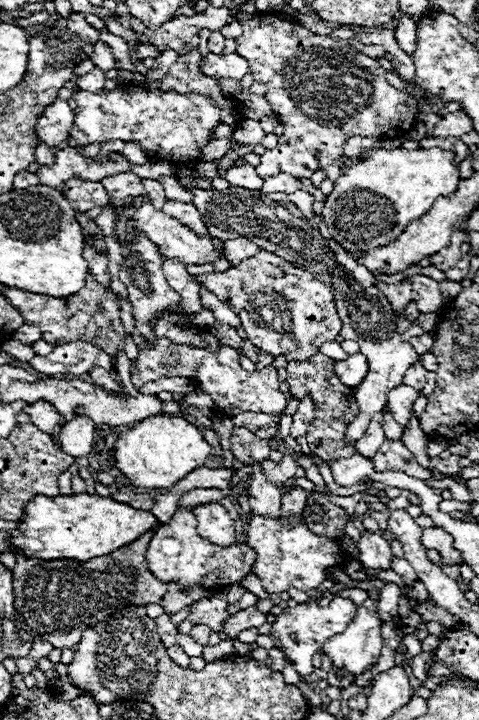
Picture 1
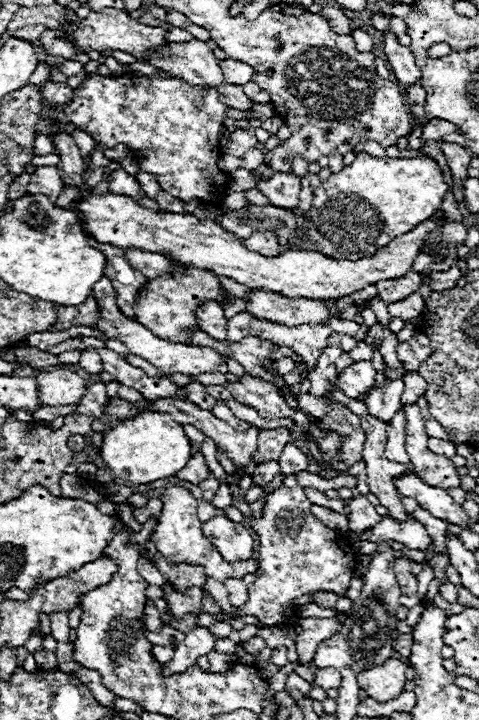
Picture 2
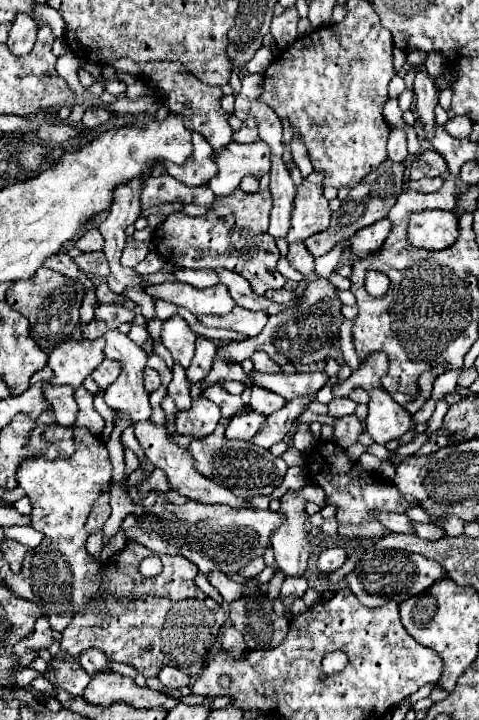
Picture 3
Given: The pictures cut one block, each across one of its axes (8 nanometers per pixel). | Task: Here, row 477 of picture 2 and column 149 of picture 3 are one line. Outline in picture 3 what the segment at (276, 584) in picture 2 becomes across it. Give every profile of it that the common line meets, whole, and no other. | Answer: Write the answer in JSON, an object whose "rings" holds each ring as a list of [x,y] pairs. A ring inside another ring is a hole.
{"rings":[[[164,282],[158,286],[148,284],[146,294],[152,298],[166,300],[170,304],[182,306],[190,310],[194,316],[198,314],[228,314],[236,306],[224,284],[216,284],[210,288],[194,288],[184,282]]]}

